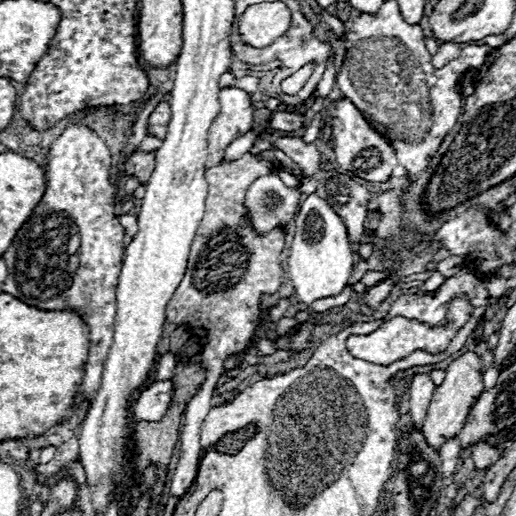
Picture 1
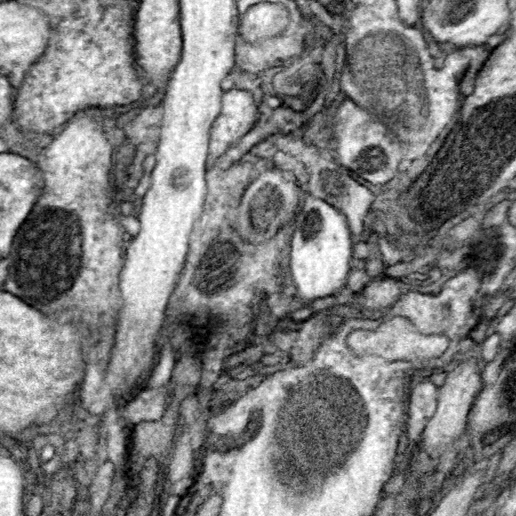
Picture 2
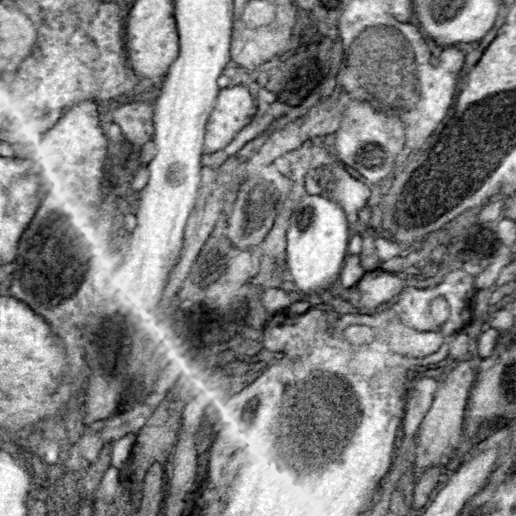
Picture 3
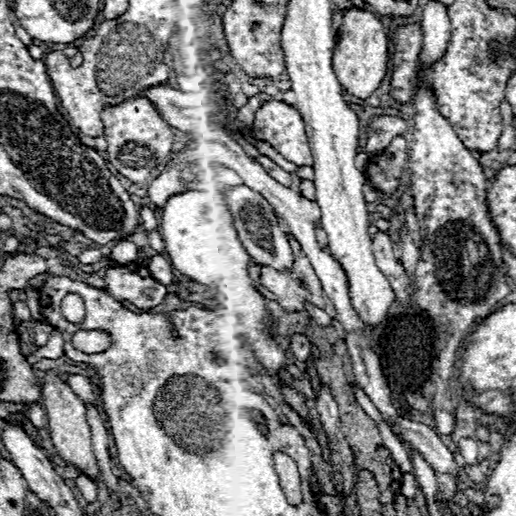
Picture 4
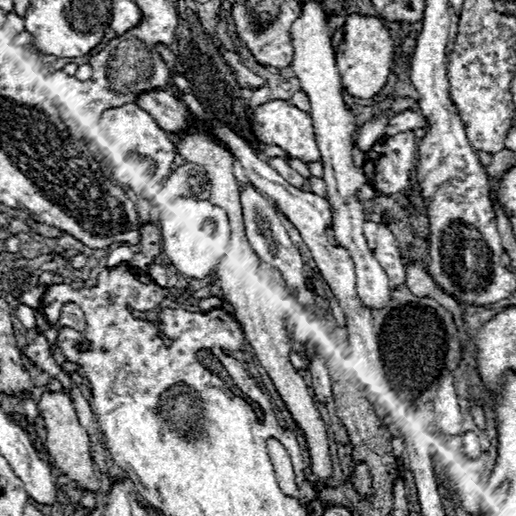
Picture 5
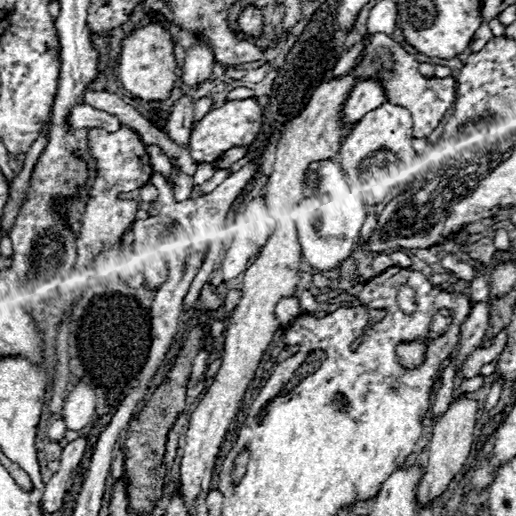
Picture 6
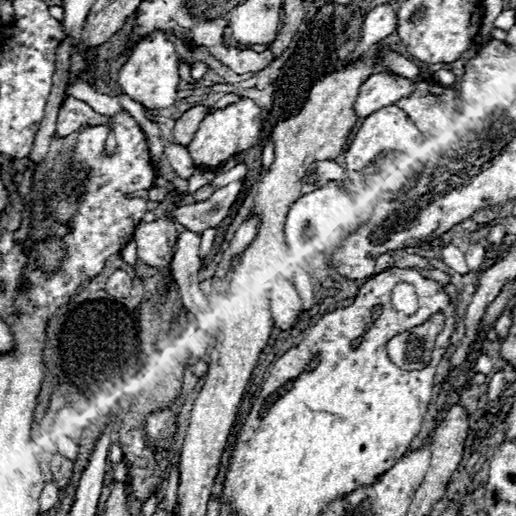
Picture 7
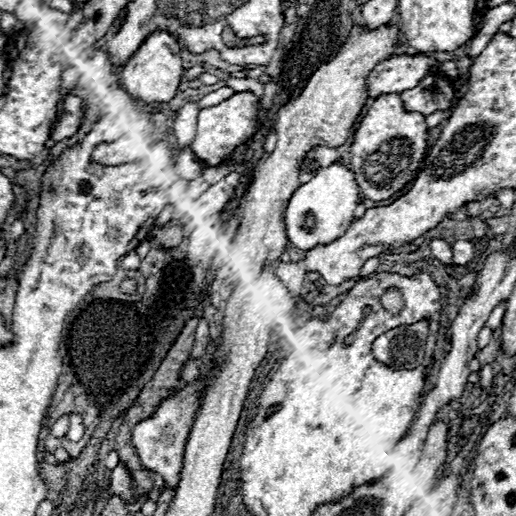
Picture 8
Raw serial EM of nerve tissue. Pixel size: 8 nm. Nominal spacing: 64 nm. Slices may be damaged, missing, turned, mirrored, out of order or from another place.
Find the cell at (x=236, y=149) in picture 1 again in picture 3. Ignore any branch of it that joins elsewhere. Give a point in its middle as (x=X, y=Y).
(x=218, y=160)

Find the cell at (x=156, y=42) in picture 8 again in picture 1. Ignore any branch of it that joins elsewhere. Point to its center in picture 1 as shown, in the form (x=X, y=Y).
(x=160, y=25)

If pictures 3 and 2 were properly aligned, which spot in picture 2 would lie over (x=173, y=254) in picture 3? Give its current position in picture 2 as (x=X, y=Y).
(x=177, y=259)

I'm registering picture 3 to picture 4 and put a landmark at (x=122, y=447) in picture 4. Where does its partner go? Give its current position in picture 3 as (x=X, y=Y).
(x=388, y=450)

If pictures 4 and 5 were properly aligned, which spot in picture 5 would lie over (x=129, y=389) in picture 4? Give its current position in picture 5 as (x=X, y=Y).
(x=126, y=393)

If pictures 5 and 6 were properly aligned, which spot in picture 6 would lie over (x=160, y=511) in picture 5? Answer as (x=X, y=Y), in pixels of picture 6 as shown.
(x=359, y=512)

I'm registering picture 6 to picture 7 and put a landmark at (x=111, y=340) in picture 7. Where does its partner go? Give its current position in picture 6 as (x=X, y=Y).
(x=125, y=332)

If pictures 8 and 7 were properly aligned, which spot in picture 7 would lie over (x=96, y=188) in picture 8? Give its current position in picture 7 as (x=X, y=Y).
(x=86, y=188)

